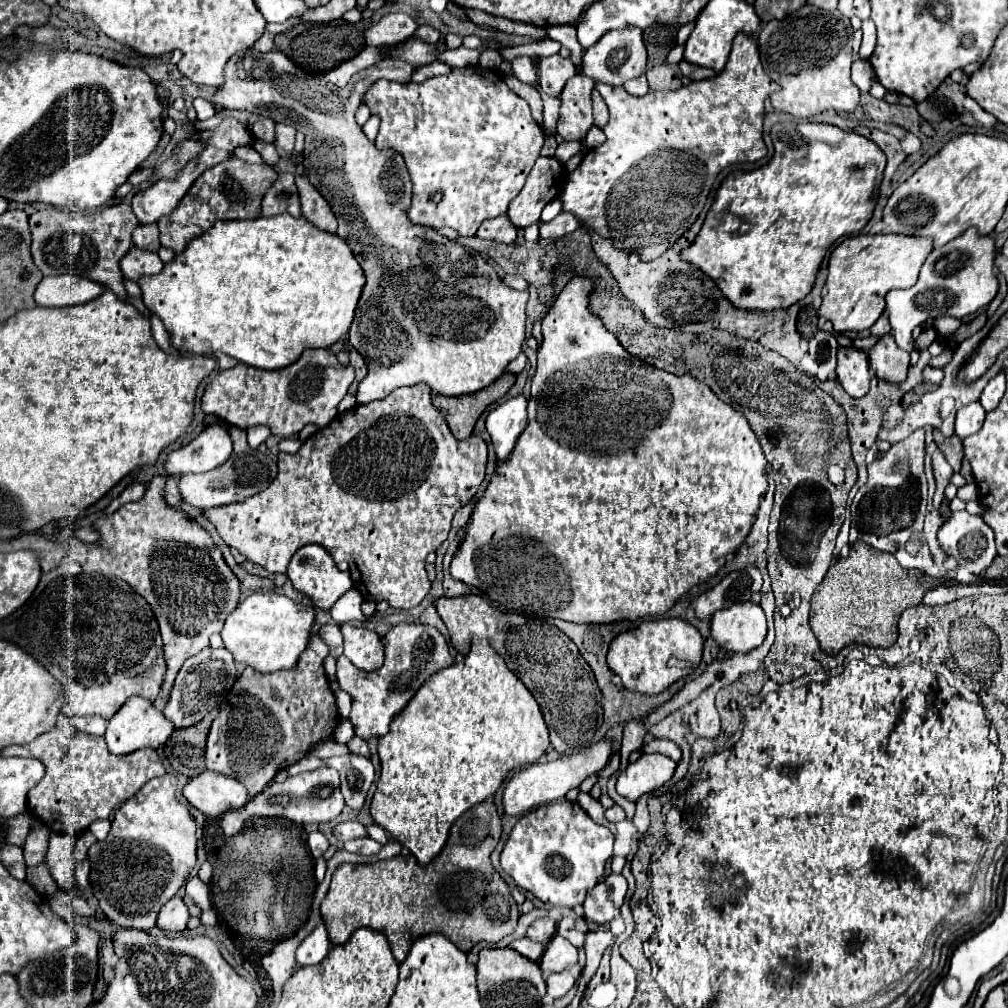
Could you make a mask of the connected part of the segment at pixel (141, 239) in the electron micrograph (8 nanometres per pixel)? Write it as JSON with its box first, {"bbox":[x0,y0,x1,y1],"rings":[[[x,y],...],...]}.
{"bbox":[133,225,161,253],"rings":[[[139,225],[133,233],[133,243],[139,249],[147,249],[147,251],[157,253],[159,247],[161,247],[157,225]]]}

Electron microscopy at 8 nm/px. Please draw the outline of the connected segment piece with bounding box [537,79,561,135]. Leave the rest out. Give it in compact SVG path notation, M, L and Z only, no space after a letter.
M538 79L538 86L537 91L539 91L541 98L543 100L543 131L550 135L557 135L557 119L559 115L559 108L560 108L560 100L559 98L550 98L542 89L539 84Z

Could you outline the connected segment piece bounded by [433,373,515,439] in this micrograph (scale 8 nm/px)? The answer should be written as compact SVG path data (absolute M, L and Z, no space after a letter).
M503 373L495 383L481 389L479 393L463 395L463 397L443 397L435 395L433 405L445 415L451 433L457 439L467 439L473 431L479 415L497 399L501 399L515 383L515 375Z

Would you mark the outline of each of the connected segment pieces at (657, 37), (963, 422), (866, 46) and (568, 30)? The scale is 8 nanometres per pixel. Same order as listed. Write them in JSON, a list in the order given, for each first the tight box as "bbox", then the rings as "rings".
[{"bbox":[643,25,677,69],"rings":[[[651,25],[643,31],[645,47],[649,53],[649,63],[647,63],[649,69],[655,67],[657,63],[665,63],[667,53],[675,47],[675,35],[677,29],[669,25]]]},{"bbox":[955,401,985,439],"rings":[[[979,401],[971,403],[971,405],[965,405],[963,409],[957,411],[957,417],[955,417],[955,433],[965,439],[973,433],[977,433],[983,425],[983,419],[985,419],[985,409],[983,405],[979,405]]]},{"bbox":[859,19,877,59],"rings":[[[867,19],[867,21],[863,21],[863,43],[861,43],[861,49],[859,49],[859,57],[861,59],[869,59],[871,57],[871,53],[875,49],[875,41],[877,41],[875,25]]]},{"bbox":[547,25,583,67],"rings":[[[555,25],[547,29],[549,39],[559,41],[563,47],[567,47],[571,51],[571,61],[579,67],[581,65],[581,57],[583,57],[583,47],[577,41],[577,31],[575,25]]]}]

